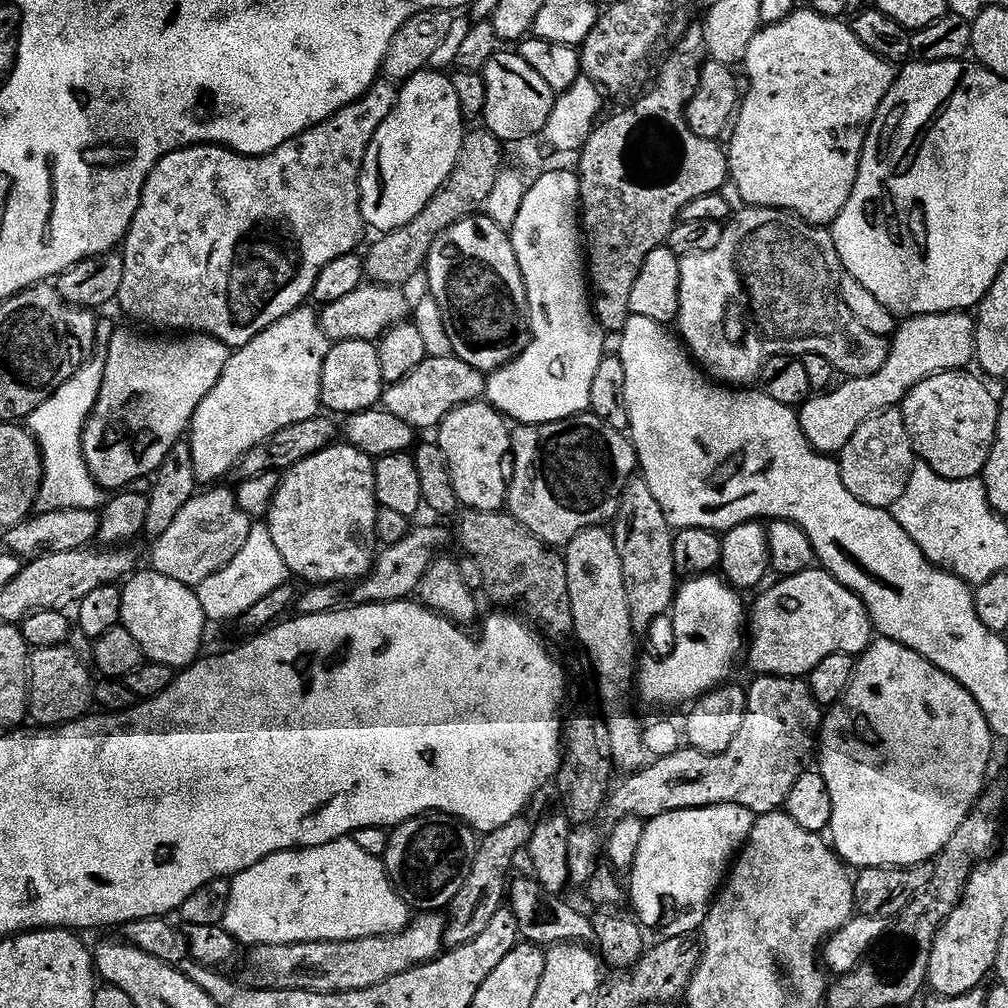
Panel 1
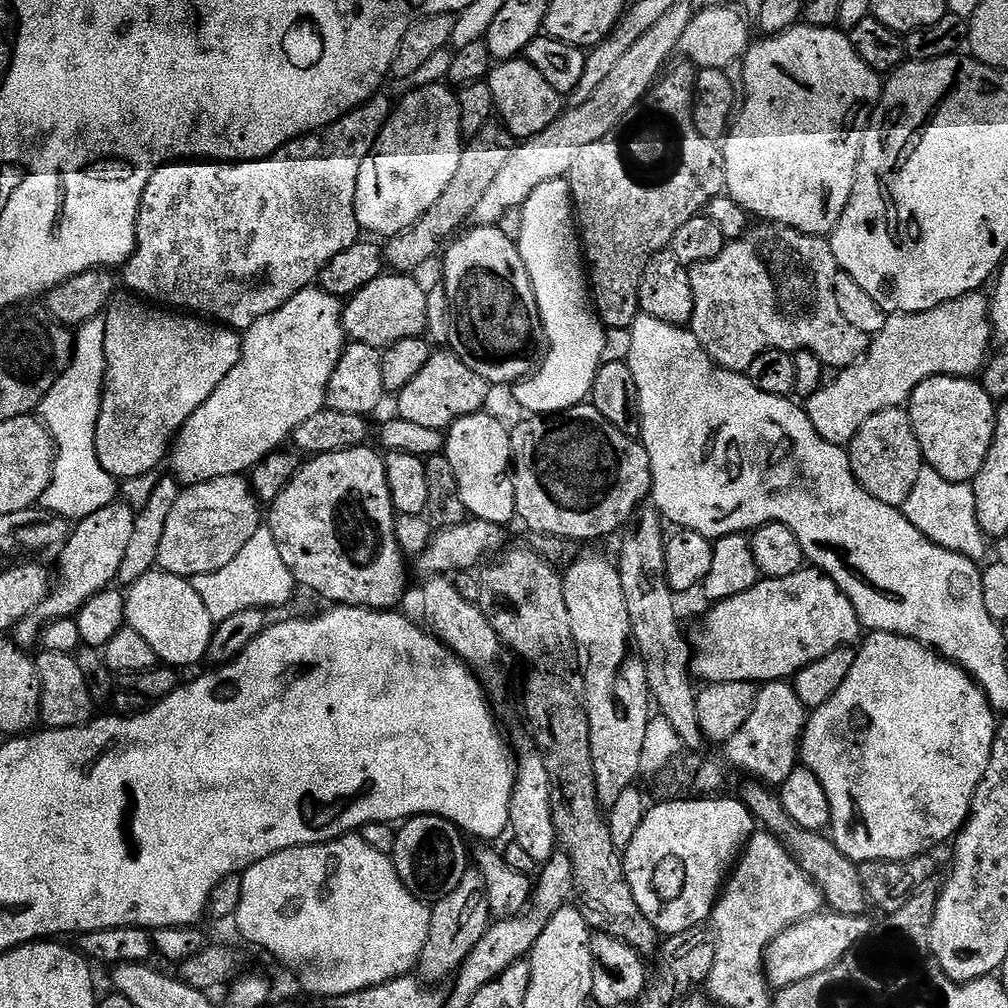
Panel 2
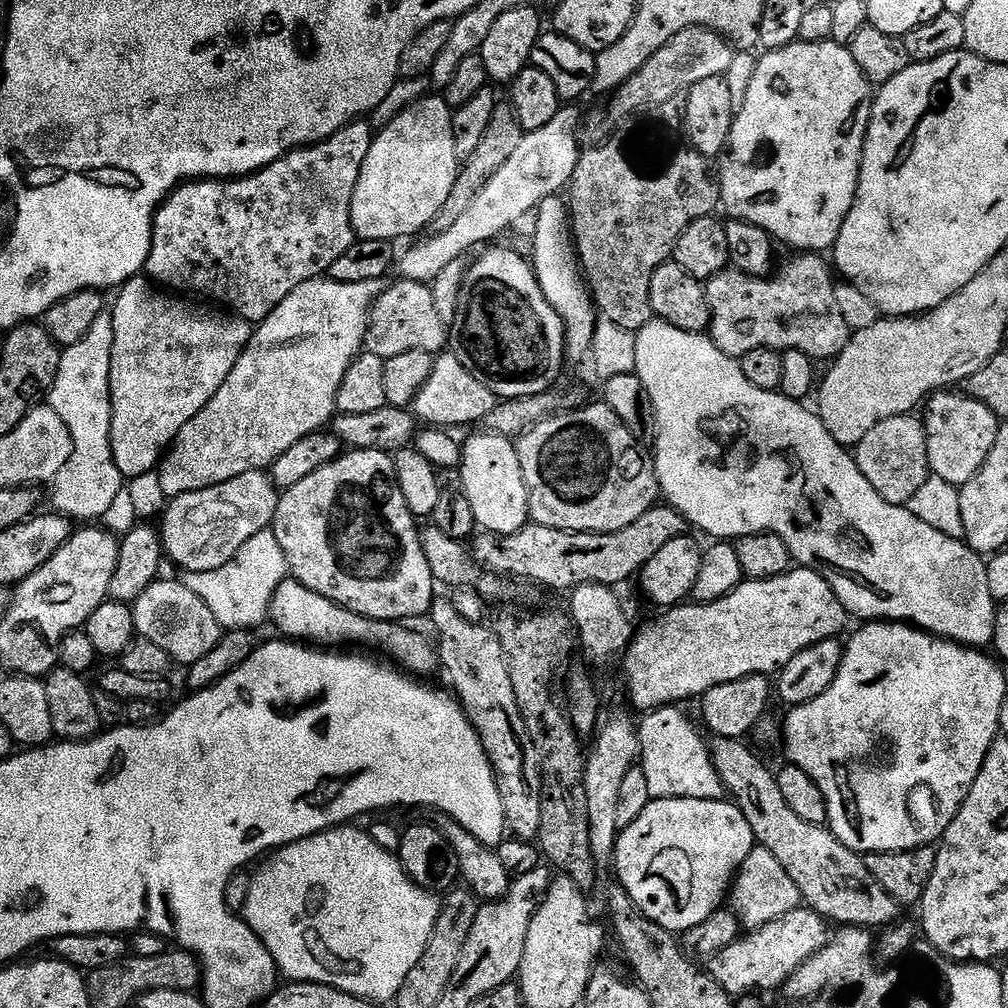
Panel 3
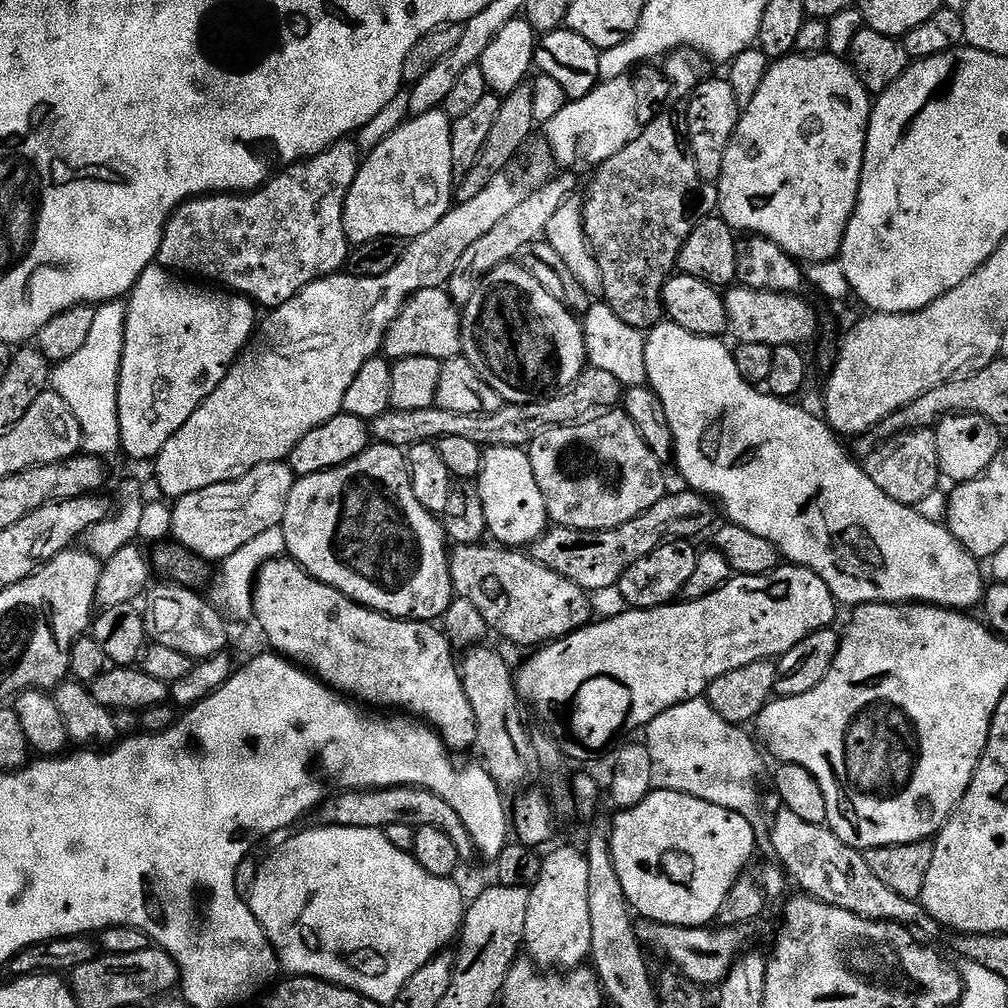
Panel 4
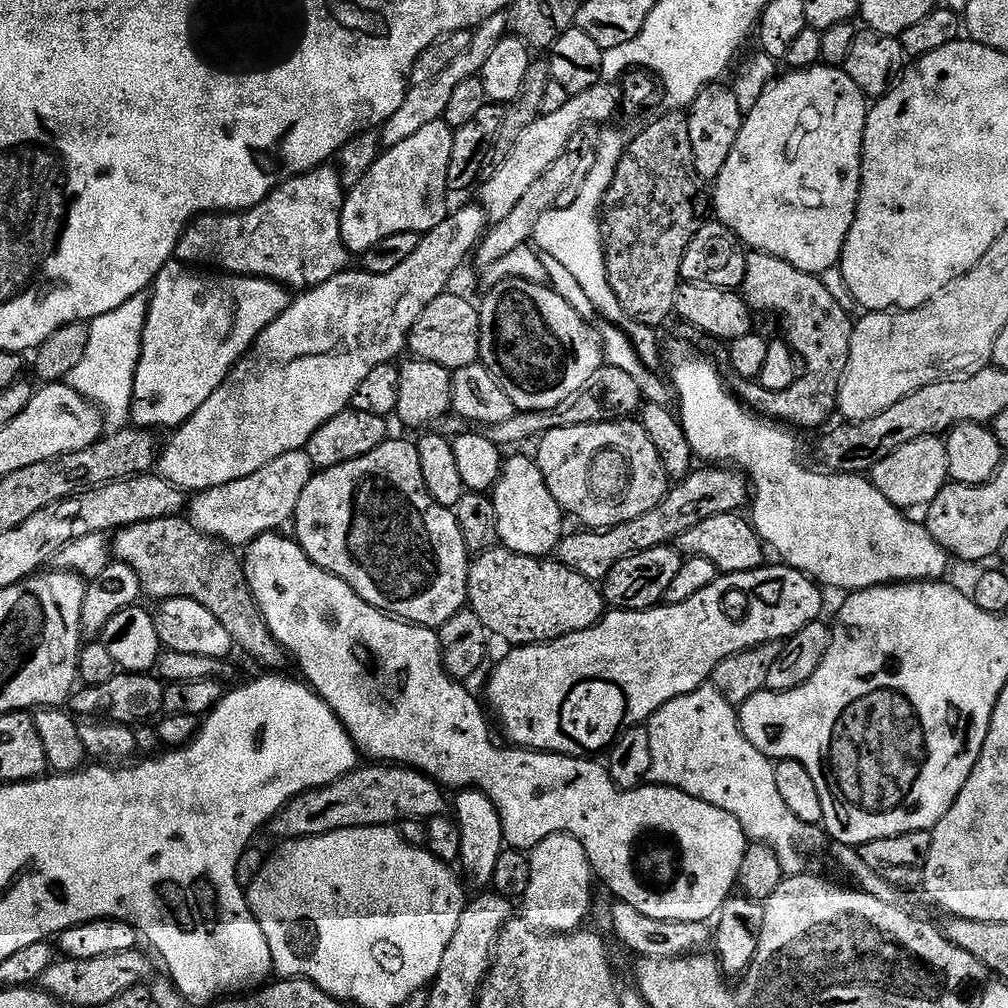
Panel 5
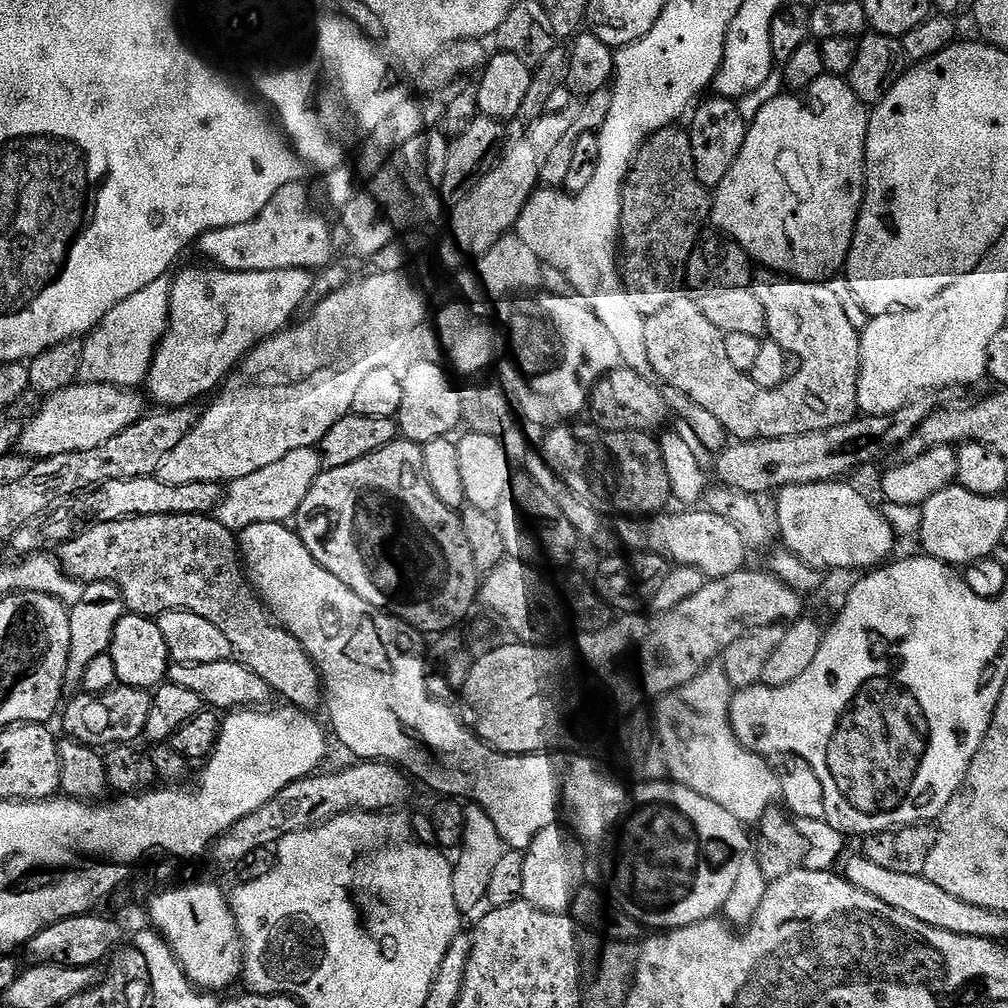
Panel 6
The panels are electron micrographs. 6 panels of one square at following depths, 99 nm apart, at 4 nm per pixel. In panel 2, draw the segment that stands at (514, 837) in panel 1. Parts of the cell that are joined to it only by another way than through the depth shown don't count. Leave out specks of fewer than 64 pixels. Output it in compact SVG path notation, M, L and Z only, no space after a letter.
M470 870L458 882L458 890L450 890L450 894L439 897L431 905L430 934L426 938L426 946L422 946L418 965L419 979L429 986L439 985L444 980L459 972L465 958L478 946L494 917L490 910L490 902L486 896L486 882L481 872Z

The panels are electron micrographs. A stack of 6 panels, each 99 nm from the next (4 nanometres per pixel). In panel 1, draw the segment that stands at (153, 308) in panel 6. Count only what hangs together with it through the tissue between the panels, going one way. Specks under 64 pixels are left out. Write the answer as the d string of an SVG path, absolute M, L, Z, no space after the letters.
M101 319L96 325L96 348L88 361L80 367L74 375L34 414L30 414L26 427L38 442L40 456L44 460L44 480L40 483L40 493L36 499L35 511L57 512L58 510L90 510L91 512L103 509L106 503L105 489L90 474L84 457L84 427L92 416L94 406L98 402L98 394L102 390L102 378L106 370L106 358L110 338L114 325L110 321Z

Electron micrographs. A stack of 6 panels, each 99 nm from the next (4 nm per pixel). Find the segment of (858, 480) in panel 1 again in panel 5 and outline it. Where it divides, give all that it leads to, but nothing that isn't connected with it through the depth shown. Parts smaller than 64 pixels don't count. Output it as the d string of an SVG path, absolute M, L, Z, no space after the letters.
M927 436L918 438L918 442L906 442L906 446L898 446L890 458L882 458L882 462L872 467L870 479L882 498L896 508L906 510L910 506L932 504L944 485L949 483L944 440L938 436Z

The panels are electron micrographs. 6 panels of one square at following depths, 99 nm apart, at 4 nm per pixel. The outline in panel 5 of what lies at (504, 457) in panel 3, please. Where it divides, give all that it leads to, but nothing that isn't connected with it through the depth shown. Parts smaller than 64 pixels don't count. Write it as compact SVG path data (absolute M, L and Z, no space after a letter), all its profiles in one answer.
M512 456L503 461L496 486L490 493L496 515L496 534L499 543L509 552L520 556L548 558L555 553L565 535L565 513L554 502L554 496L542 478L542 470L535 459L528 456Z

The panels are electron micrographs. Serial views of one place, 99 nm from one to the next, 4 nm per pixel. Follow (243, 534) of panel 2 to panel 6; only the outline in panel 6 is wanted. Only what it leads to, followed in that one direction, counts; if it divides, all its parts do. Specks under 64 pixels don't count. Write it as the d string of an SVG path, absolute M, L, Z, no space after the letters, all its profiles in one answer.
M316 448L290 450L286 458L257 470L255 474L246 474L246 478L231 481L220 507L214 513L215 519L220 520L222 526L229 528L233 534L239 534L246 526L258 522L283 524L291 521L302 502L306 502L306 494L310 494L310 486L314 486L321 471L320 454Z

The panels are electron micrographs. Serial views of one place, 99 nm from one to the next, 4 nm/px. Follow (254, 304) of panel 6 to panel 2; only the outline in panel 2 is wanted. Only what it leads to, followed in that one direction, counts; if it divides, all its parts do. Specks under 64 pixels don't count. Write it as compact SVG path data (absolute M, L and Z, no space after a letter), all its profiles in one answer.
M140 298L113 299L103 313L106 322L106 366L104 397L96 427L96 449L102 468L117 481L136 480L165 463L180 427L218 390L218 386L238 366L244 349L239 331L223 327L192 314L173 314Z

